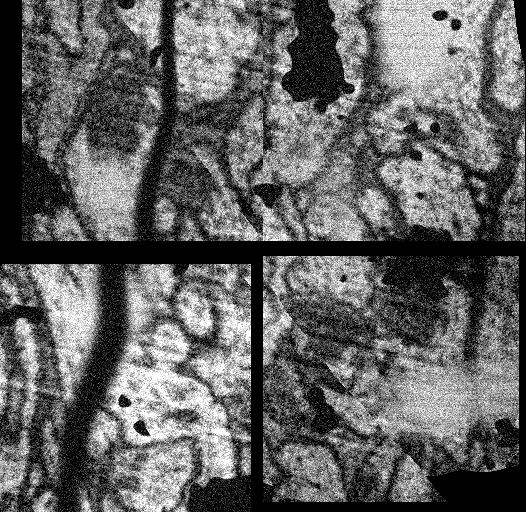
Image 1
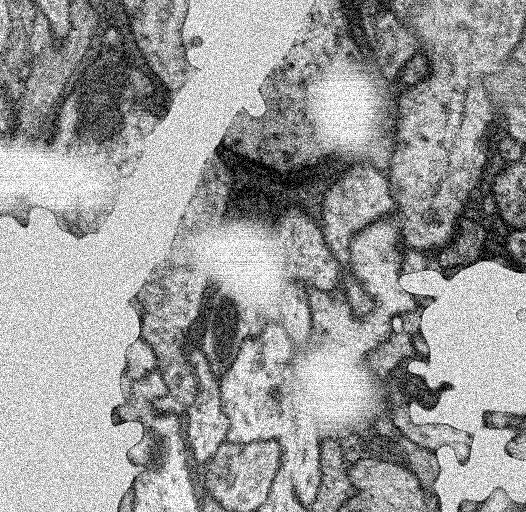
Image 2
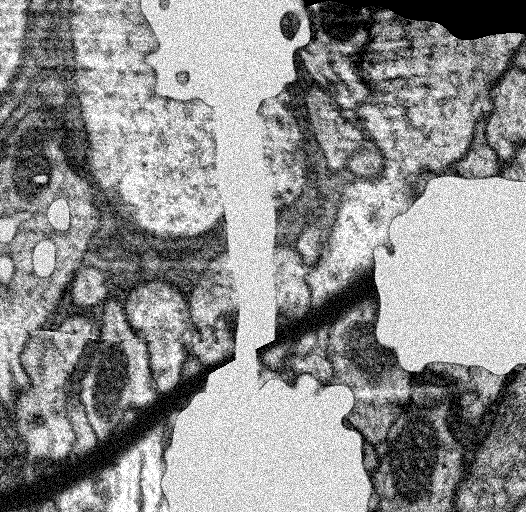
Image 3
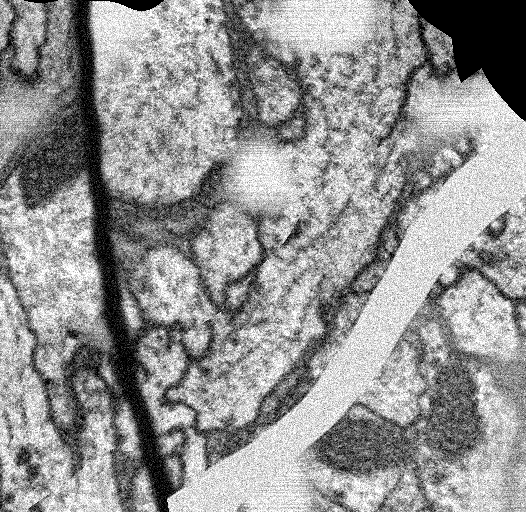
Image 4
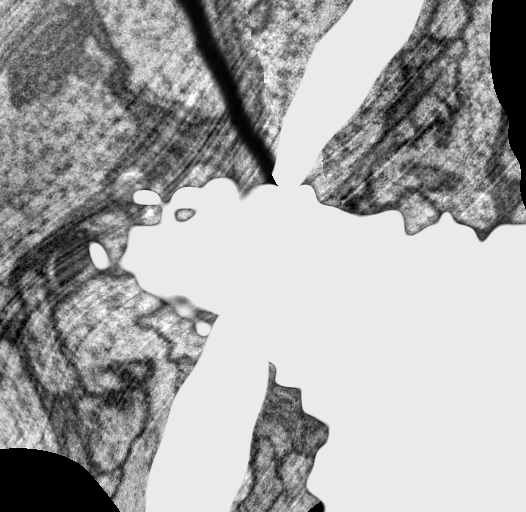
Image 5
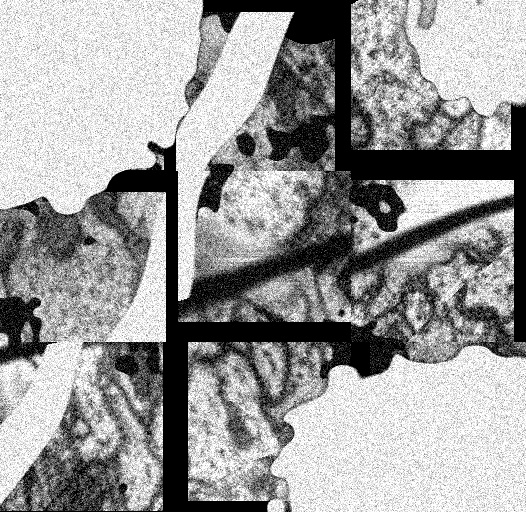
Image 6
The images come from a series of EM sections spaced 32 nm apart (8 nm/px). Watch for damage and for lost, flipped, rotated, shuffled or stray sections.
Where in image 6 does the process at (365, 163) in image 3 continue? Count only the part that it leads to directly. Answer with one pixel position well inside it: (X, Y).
(355, 132)

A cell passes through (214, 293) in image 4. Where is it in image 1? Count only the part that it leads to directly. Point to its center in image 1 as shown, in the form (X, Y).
(258, 132)

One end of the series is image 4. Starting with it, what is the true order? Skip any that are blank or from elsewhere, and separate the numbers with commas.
4, 5, 1, 2, 6, 3

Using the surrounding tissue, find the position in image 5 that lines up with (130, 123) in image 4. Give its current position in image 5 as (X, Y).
(166, 23)

